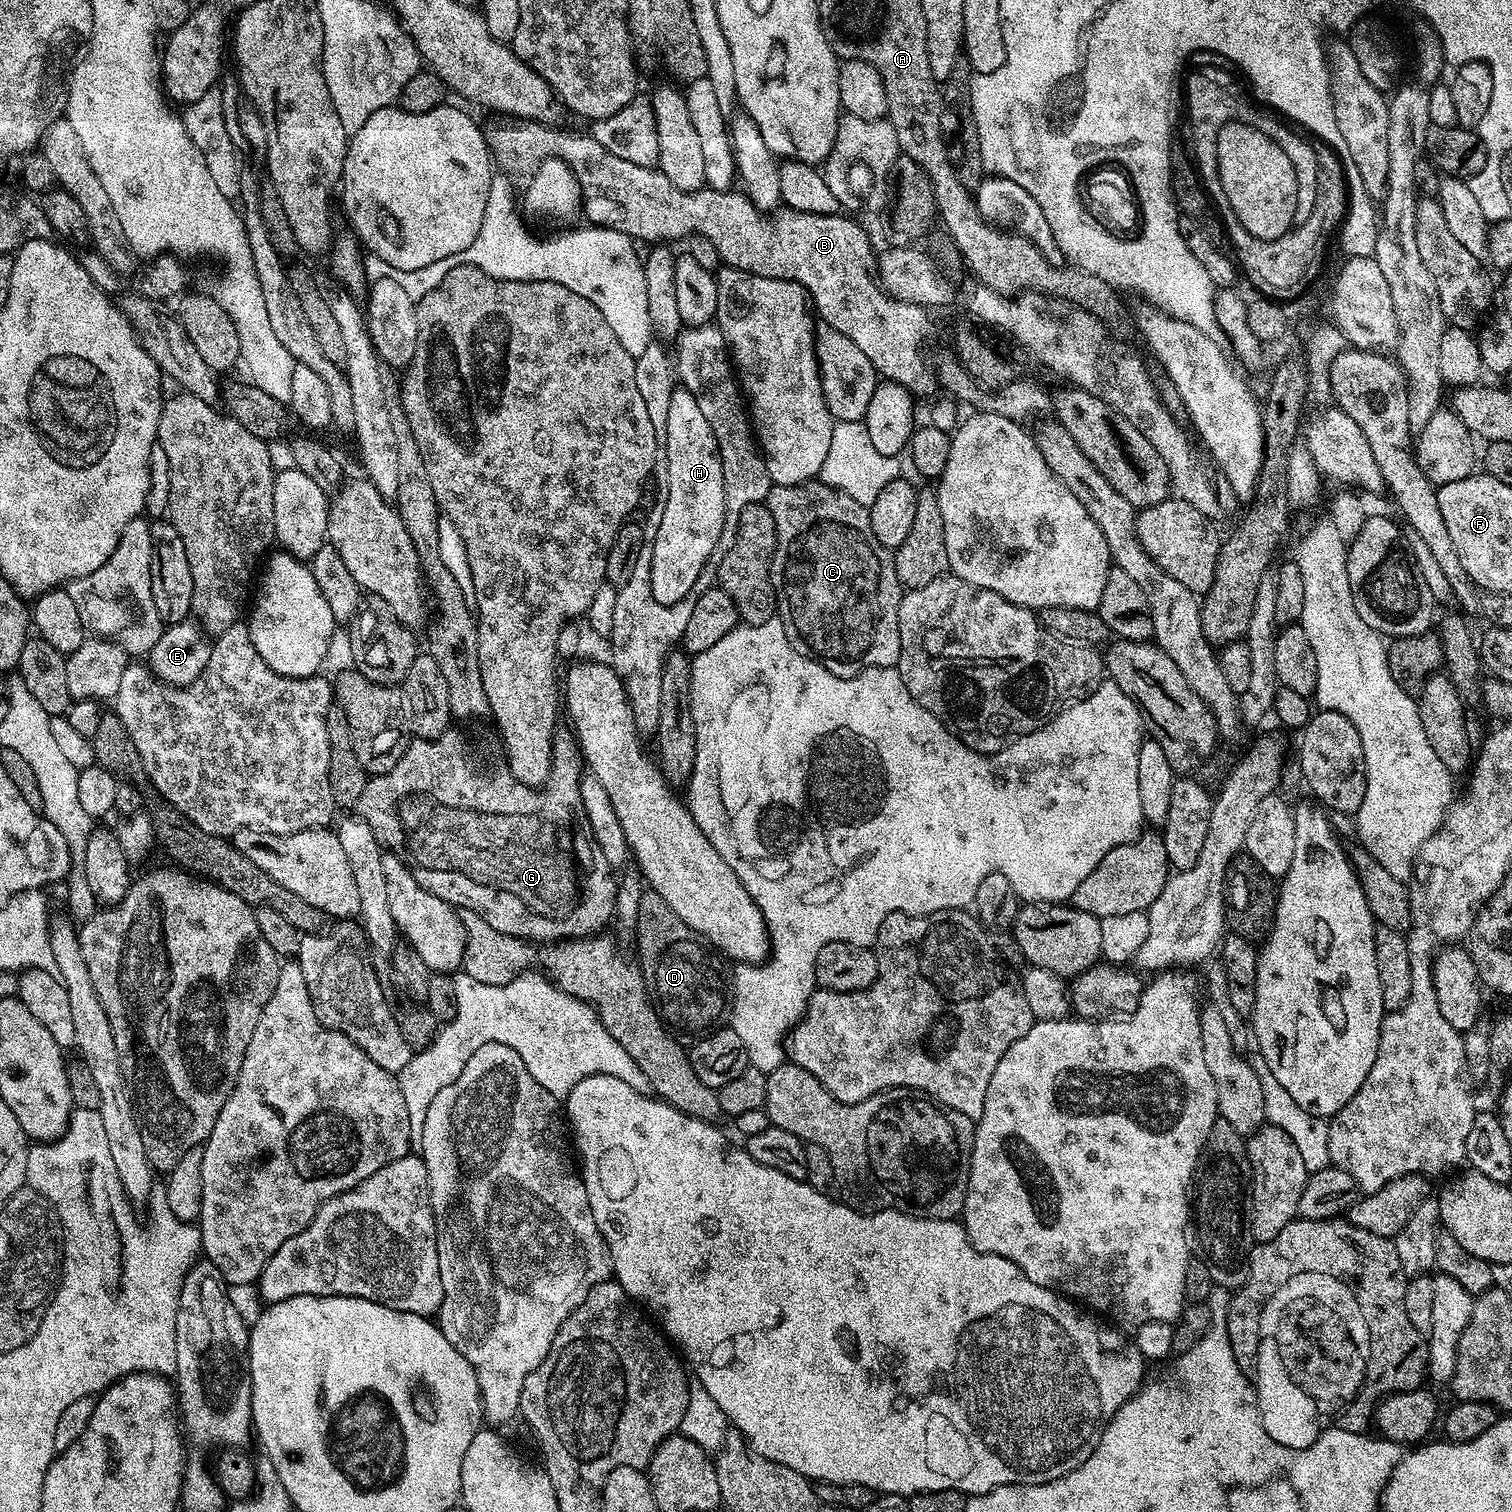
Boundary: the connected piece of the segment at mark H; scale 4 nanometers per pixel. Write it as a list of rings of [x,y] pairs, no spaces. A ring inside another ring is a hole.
[[[694,401],[694,414],[690,420],[680,422],[674,416],[684,414],[669,414],[664,418],[664,432],[668,436],[668,445],[662,448],[662,468],[664,464],[664,484],[668,487],[668,497],[664,504],[659,505],[661,524],[653,542],[653,558],[650,563],[650,587],[654,601],[664,607],[680,603],[690,594],[690,586],[702,574],[702,566],[706,566],[706,558],[710,558],[714,546],[718,546],[718,538],[724,529],[726,514],[726,498],[724,497],[724,479],[722,478],[722,458],[716,450],[714,430],[710,430],[710,422],[698,410],[698,402]]]

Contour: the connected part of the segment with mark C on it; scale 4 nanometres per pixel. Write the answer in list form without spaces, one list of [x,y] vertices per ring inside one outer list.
[[[819,482],[795,484],[794,486],[775,485],[768,492],[766,501],[770,514],[774,518],[776,531],[776,549],[772,555],[772,588],[776,591],[776,611],[778,618],[784,623],[786,638],[790,638],[790,646],[798,650],[798,654],[809,656],[823,668],[830,670],[835,676],[857,676],[868,668],[890,668],[900,662],[900,631],[898,630],[898,606],[902,595],[902,585],[896,573],[896,562],[893,553],[874,538],[874,530],[870,530],[870,518],[865,505],[854,502],[850,494],[842,494]]]

